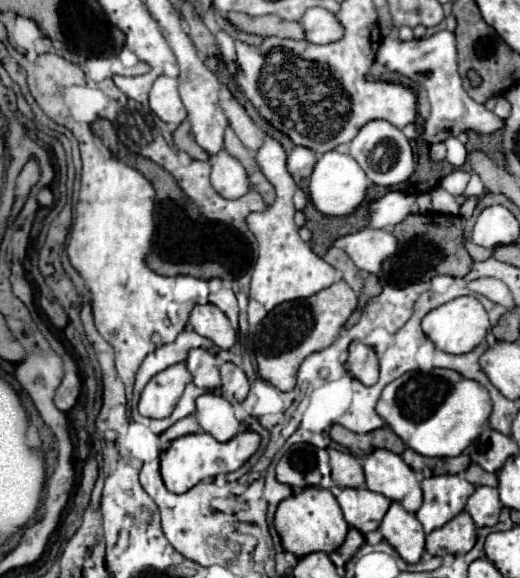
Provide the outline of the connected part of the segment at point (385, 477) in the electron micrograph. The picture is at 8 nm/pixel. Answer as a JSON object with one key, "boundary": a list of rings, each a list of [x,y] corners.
{"boundary":[[[374,449],[364,463],[366,487],[382,493],[392,501],[414,513],[422,505],[422,489],[414,471],[402,461],[400,455],[388,449]]]}

